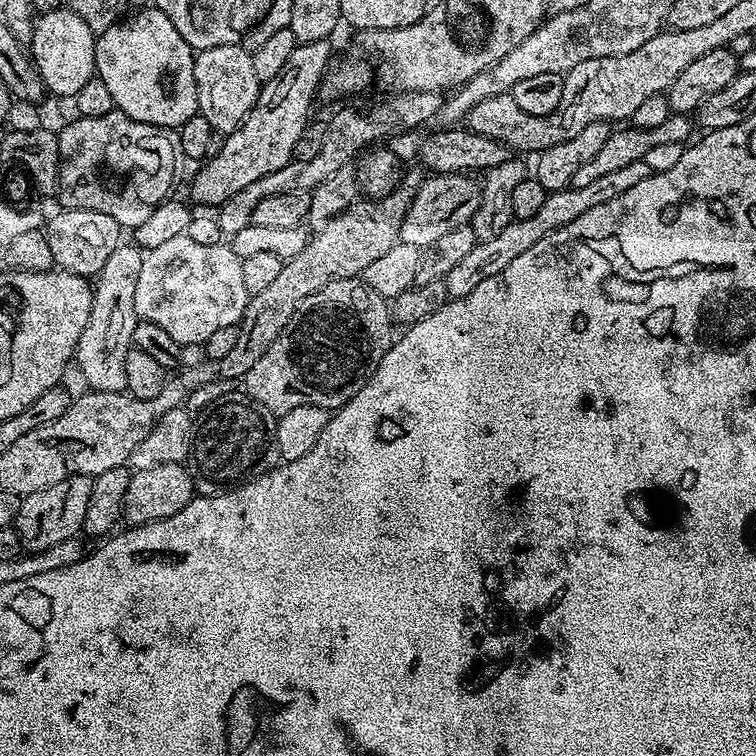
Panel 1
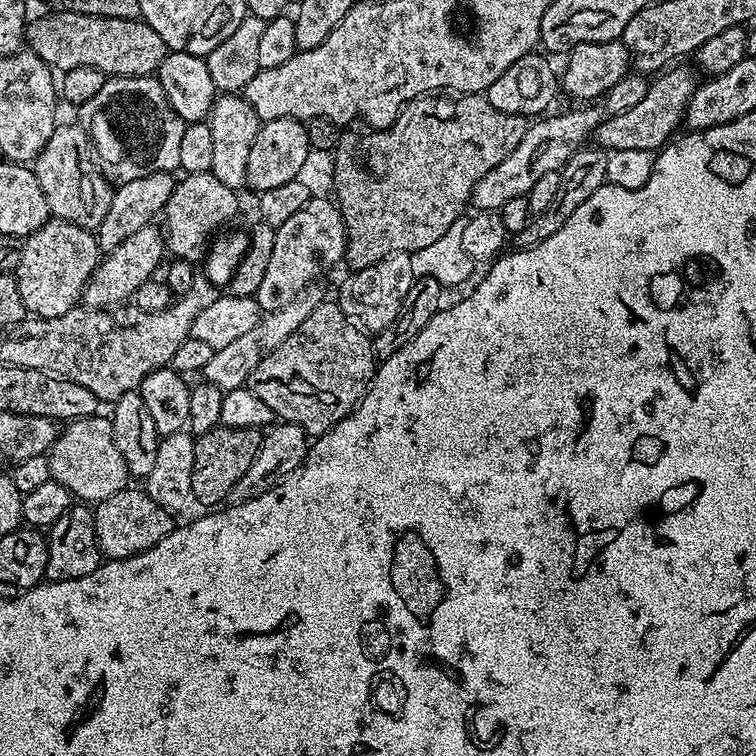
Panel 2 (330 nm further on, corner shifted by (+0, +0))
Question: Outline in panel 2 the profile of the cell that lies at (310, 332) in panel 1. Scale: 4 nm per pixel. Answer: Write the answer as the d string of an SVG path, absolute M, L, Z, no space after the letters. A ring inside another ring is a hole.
M321 302L316 309L307 315L305 322L294 331L268 357L262 358L256 369L248 377L246 386L266 406L270 406L273 417L286 424L297 424L306 430L309 437L315 438L323 432L329 432L342 418L355 410L364 397L368 385L372 383L378 367L378 357L372 351L372 340L359 324L340 309L339 303Z

